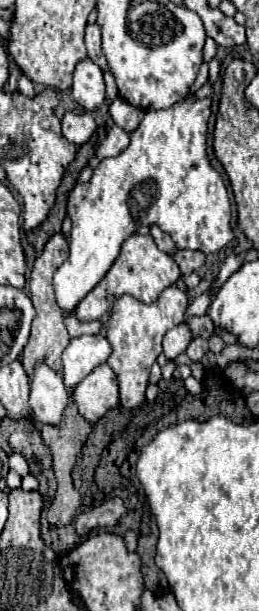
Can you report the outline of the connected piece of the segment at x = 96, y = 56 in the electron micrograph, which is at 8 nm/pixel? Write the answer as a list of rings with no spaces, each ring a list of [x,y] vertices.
[[[97,23],[87,25],[85,29],[85,45],[87,45],[87,55],[93,63],[97,63],[103,71],[107,71],[107,59],[101,49],[101,27]]]

